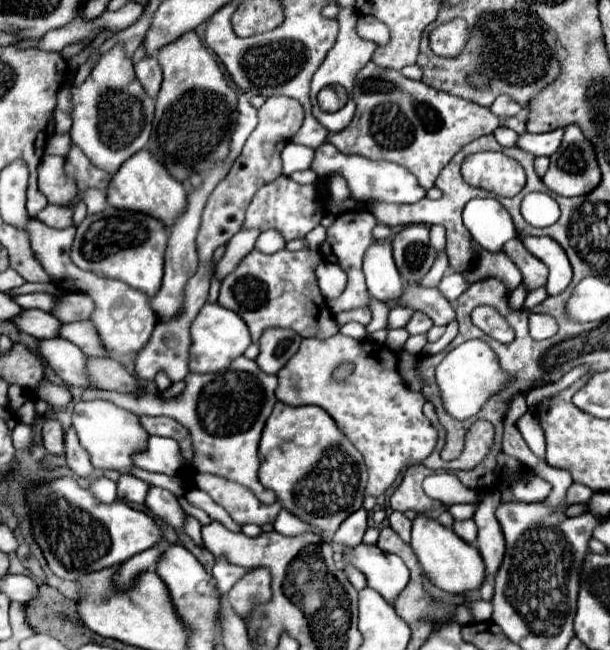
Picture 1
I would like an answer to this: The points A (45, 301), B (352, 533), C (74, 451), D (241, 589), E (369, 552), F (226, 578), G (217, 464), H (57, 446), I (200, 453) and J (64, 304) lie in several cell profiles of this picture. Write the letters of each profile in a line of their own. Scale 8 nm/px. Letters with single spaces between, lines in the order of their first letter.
A
B
C
D
E
F
G I
H
J

